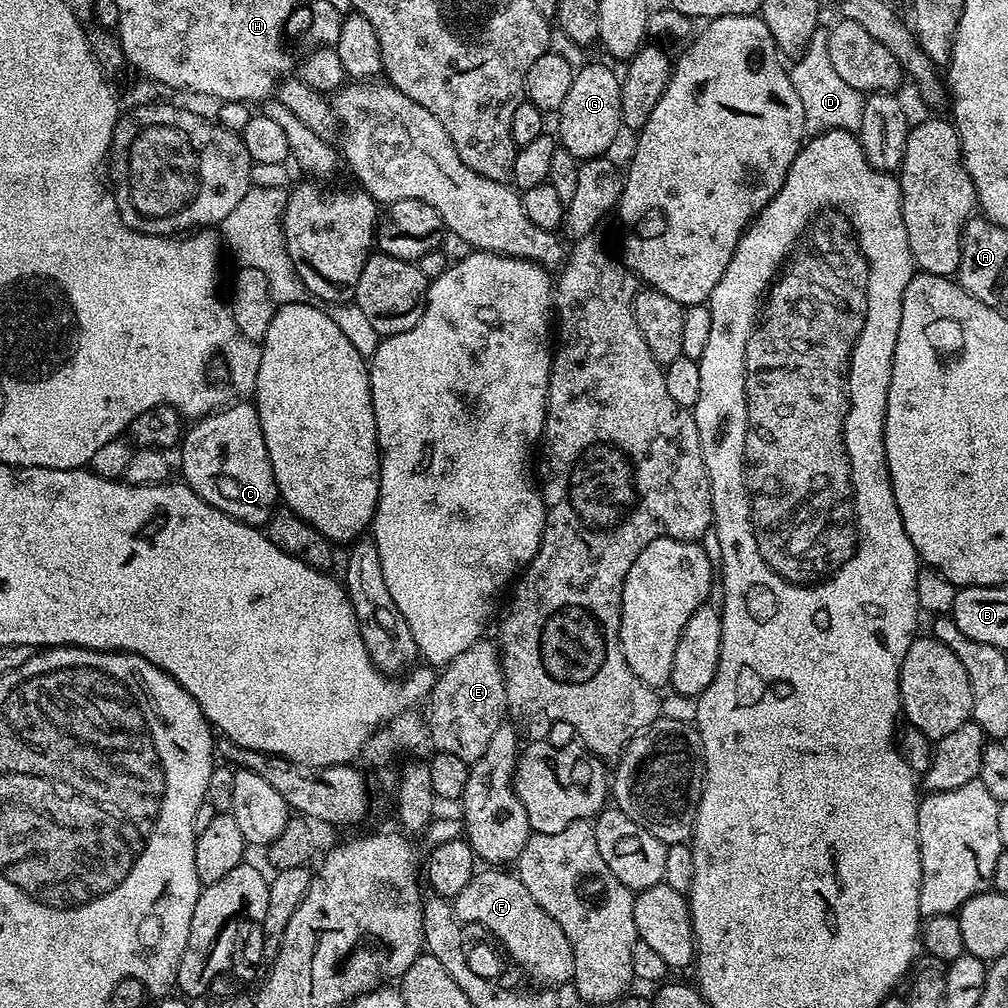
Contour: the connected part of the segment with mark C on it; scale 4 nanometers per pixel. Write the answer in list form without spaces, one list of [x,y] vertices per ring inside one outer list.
[[[248,402],[222,408],[199,417],[193,423],[196,425],[193,428],[191,425],[183,433],[178,445],[178,472],[184,475],[181,476],[183,483],[210,506],[230,514],[243,524],[267,525],[278,507],[278,493],[256,405]]]

